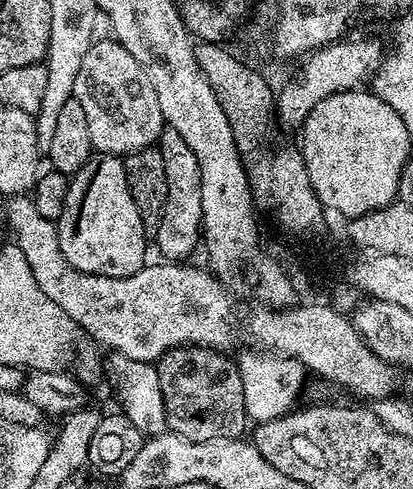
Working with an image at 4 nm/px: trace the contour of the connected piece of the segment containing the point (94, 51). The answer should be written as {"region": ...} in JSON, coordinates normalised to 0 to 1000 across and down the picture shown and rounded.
{"region":[[[276,78],[230,84],[199,123],[189,143],[177,200],[196,207],[196,225],[215,245],[215,288],[242,317],[286,317],[305,321],[327,309],[349,309],[354,301],[375,301],[397,264],[390,207],[380,202],[380,182],[361,166],[361,149]]]}

